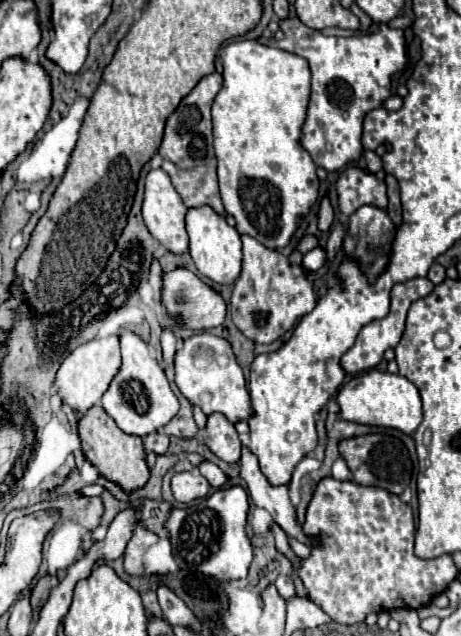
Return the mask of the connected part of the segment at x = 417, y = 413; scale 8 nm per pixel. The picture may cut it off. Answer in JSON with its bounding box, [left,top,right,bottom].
[338,369,422,435]

